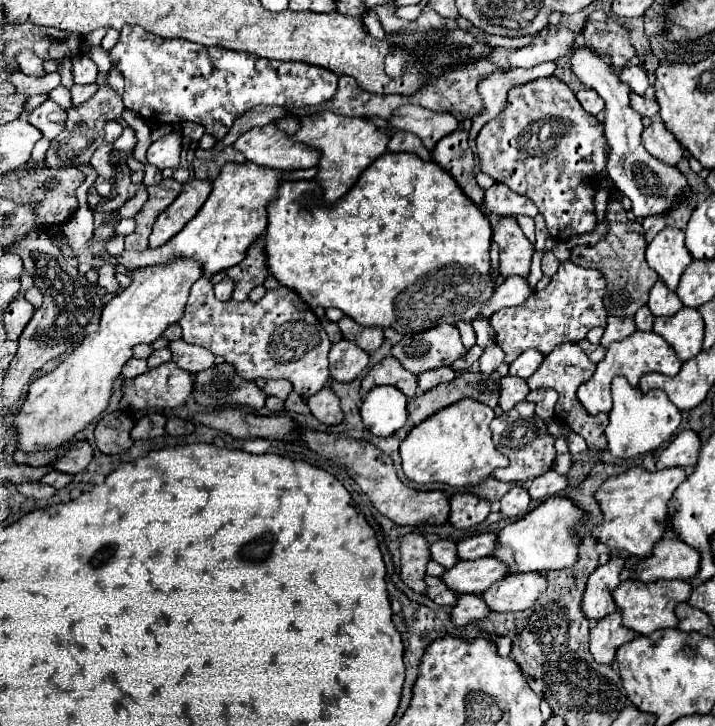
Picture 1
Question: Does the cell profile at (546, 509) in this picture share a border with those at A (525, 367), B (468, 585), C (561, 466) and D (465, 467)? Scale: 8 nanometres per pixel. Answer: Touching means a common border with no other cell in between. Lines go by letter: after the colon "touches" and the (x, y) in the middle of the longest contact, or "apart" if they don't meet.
A: apart
B: touches (501, 562)
C: apart
D: apart

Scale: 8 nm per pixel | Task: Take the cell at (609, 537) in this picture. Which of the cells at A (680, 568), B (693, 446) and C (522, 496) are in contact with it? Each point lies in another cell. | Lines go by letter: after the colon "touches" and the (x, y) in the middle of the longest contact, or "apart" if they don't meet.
A: touches (653, 546)
B: touches (675, 467)
C: apart

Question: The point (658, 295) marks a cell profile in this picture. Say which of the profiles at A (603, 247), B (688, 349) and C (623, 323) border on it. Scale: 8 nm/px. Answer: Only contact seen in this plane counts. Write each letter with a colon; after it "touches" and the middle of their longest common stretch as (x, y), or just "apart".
A: touches (649, 291)
B: touches (669, 316)
C: apart

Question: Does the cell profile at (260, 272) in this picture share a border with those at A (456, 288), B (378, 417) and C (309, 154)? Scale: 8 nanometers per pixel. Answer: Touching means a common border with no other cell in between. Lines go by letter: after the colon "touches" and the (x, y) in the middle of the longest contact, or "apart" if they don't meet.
A: touches (265, 256)
B: apart
C: apart

